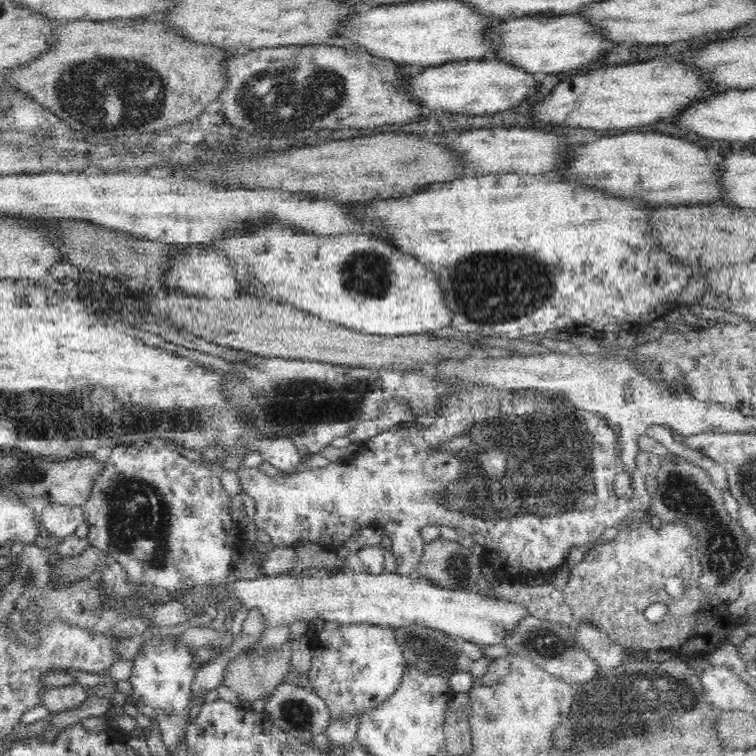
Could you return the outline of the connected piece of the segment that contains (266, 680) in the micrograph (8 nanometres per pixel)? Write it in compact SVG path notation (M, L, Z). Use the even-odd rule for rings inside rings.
M287 647L272 655L234 656L223 673L224 686L234 692L240 701L264 699L264 696L287 682L291 652Z

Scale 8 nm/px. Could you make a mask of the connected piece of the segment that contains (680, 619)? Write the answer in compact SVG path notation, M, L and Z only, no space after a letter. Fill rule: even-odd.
M629 519L619 527L618 535L613 539L612 542L604 541L597 543L594 548L590 550L587 555L585 555L583 560L572 568L570 581L568 581L562 588L564 590L564 601L566 601L568 605L572 606L572 609L574 609L574 617L577 623L587 623L590 626L605 632L614 642L617 642L626 648L651 651L668 649L675 658L679 660L692 660L692 662L696 658L702 658L702 656L706 656L712 652L712 650L716 650L720 644L725 642L727 643L730 632L732 632L732 630L734 630L734 628L736 628L736 626L739 624L749 623L749 620L741 618L740 616L735 618L735 615L732 615L732 600L721 598L717 592L716 594L712 594L712 596L710 596L710 594L708 594L710 591L704 591L698 588L698 578L702 576L702 566L700 566L700 560L698 560L698 544L696 544L696 542L698 542L698 540L696 540L696 535L692 533L692 529L682 522L665 524L658 520L651 520L650 522L646 520L646 522L643 522L640 519ZM672 576L682 578L682 582L684 582L684 592L673 593L666 591L664 584L666 584L666 581L668 581L669 578L672 578ZM655 603L665 604L668 607L668 612L666 612L666 615L663 616L660 622L649 622L644 617L644 611L646 608L648 608L648 606Z

